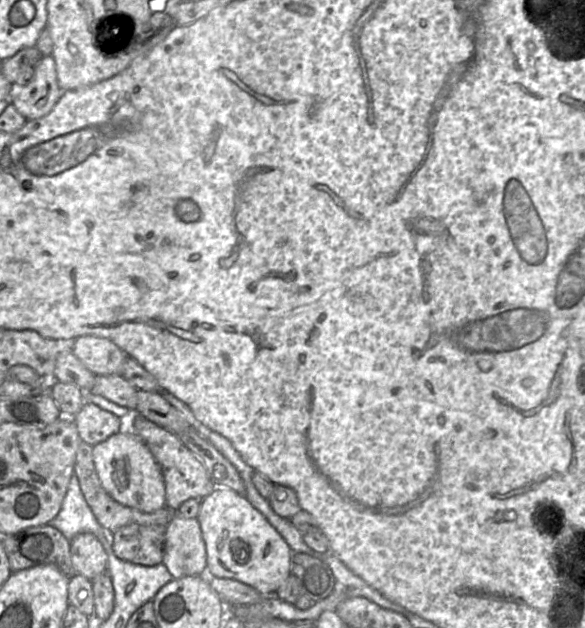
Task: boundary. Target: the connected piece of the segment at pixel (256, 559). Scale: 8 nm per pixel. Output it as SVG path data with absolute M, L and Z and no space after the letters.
M217 487L202 499L197 519L207 551L207 577L241 581L264 596L274 596L290 576L293 551L245 495Z

